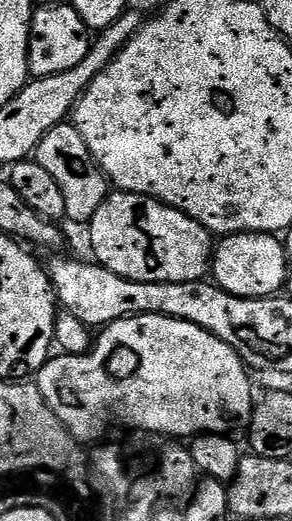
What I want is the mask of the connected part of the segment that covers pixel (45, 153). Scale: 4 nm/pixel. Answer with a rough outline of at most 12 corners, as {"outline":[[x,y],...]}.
{"outline":[[75,123],[54,126],[34,158],[58,182],[65,217],[98,214],[110,181]]}

